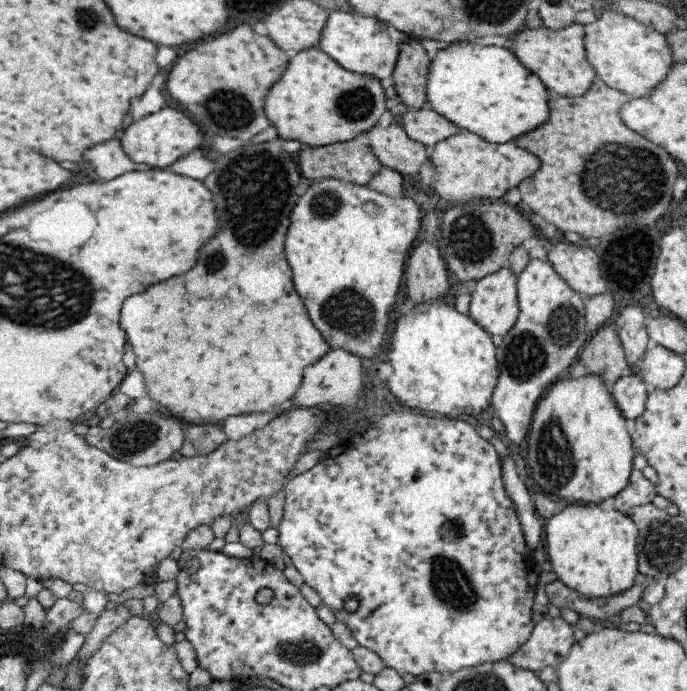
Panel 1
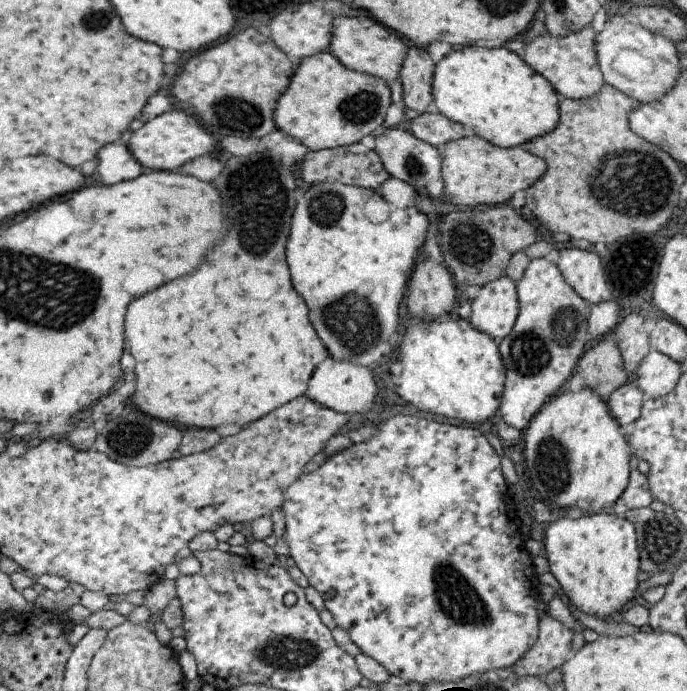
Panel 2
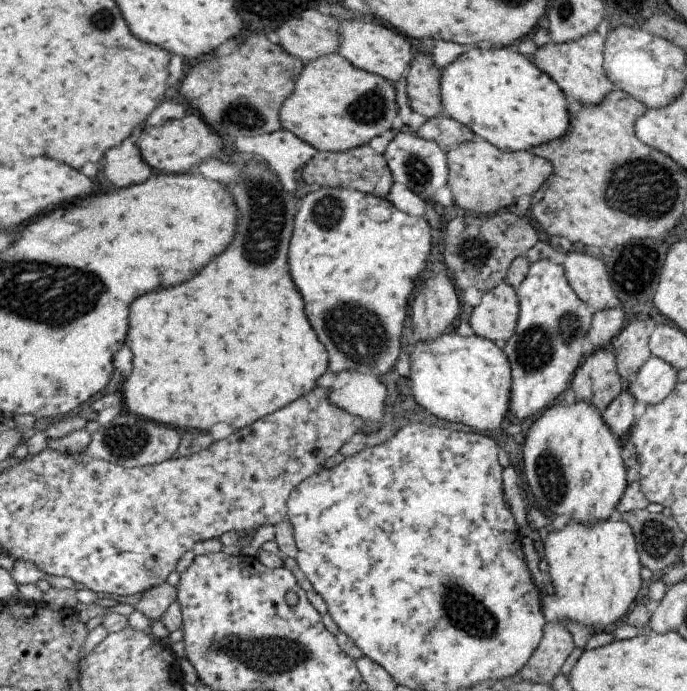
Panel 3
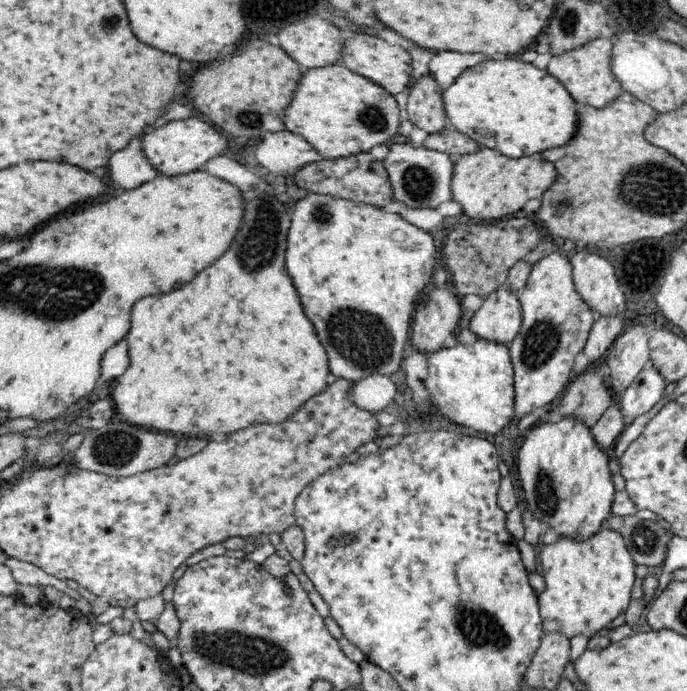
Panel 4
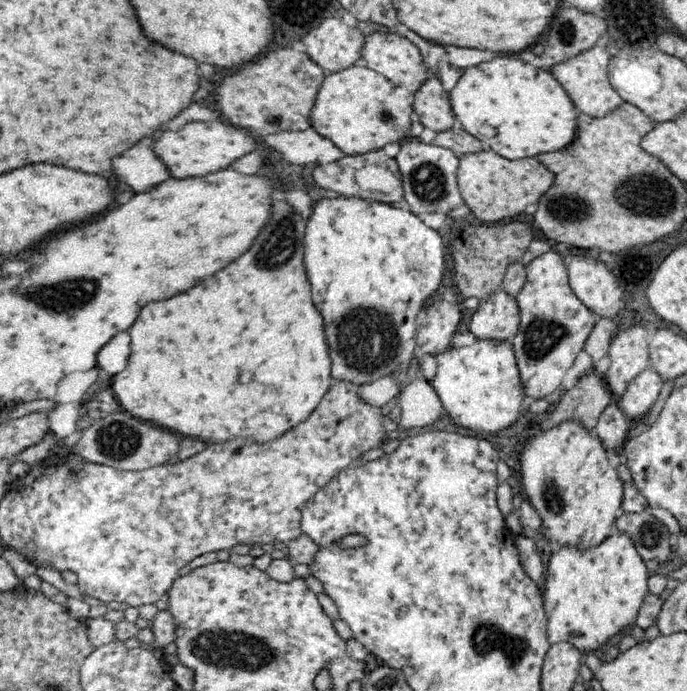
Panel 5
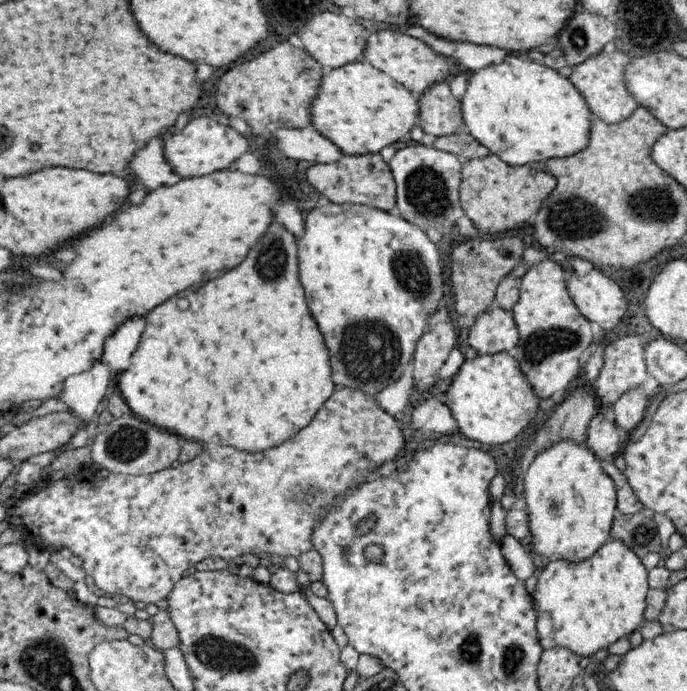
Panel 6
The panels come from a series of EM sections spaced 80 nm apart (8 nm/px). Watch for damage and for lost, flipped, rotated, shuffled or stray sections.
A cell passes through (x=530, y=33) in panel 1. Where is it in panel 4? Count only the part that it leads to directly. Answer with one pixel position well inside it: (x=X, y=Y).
(x=585, y=71)

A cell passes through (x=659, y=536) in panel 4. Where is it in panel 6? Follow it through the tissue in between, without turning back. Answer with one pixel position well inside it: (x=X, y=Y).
(x=638, y=532)

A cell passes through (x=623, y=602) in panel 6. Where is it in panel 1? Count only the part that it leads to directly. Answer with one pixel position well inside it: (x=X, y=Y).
(x=594, y=553)

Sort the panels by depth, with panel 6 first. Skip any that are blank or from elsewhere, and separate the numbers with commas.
6, 5, 4, 3, 2, 1

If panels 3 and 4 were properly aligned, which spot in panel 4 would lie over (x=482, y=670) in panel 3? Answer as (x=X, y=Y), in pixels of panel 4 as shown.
(x=483, y=672)

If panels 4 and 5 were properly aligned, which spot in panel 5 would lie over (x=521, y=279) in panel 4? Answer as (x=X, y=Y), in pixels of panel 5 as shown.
(x=517, y=275)

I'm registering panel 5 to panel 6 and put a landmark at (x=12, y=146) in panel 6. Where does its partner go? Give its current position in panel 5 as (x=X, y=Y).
(x=8, y=146)

